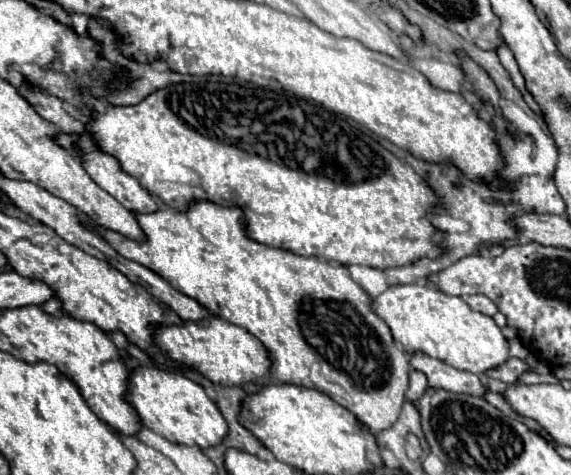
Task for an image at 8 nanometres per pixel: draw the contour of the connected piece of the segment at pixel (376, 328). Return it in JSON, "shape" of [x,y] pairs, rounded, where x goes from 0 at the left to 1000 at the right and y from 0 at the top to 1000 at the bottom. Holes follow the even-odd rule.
{"shape":[[[333,421],[322,442],[280,438],[263,451],[238,451],[238,463],[256,497],[252,509],[238,509],[200,484],[179,484],[175,493],[210,539],[245,552],[312,615],[347,632],[371,661],[441,699],[473,737],[480,800],[567,825],[609,859],[651,914],[683,901],[697,884],[704,851],[711,846],[718,766],[708,737],[690,720],[676,678],[648,653],[648,623],[613,585],[606,560],[578,556],[557,539],[522,539],[508,526],[441,505],[417,434],[392,438],[364,421]],[[658,762],[669,771],[662,787]]]}

